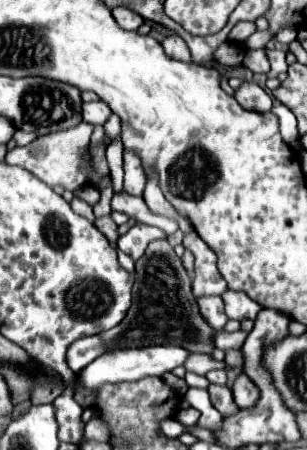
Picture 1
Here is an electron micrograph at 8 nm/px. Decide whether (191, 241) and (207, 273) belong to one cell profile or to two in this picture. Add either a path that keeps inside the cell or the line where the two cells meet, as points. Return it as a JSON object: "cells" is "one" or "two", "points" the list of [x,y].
{"cells":"one","points":[[200,259],[203,269]]}

